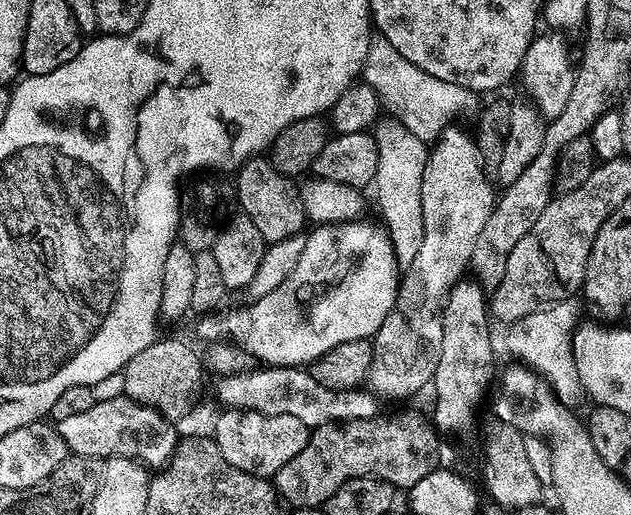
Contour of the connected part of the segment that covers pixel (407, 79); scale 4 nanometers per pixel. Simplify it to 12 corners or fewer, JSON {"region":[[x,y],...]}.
{"region":[[372,35],[361,78],[434,143],[474,91],[431,76]]}

